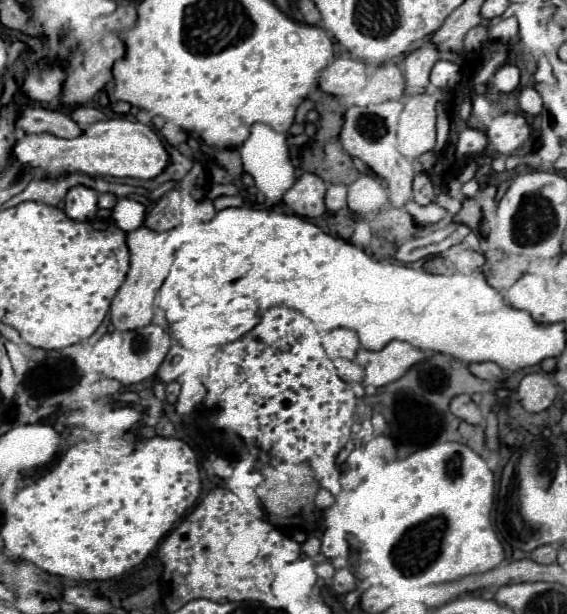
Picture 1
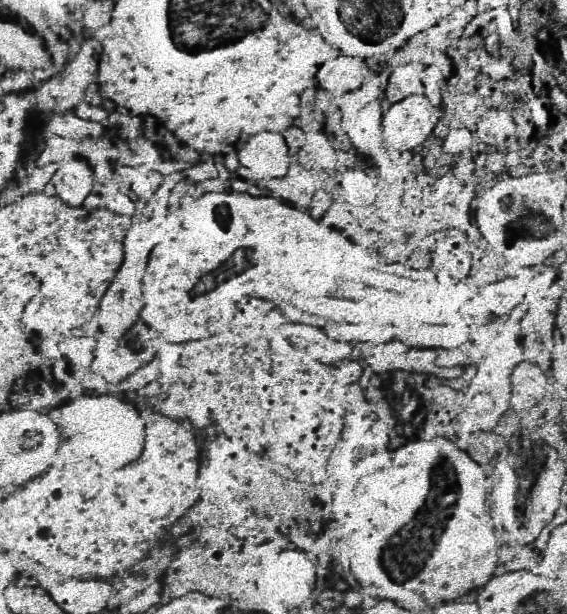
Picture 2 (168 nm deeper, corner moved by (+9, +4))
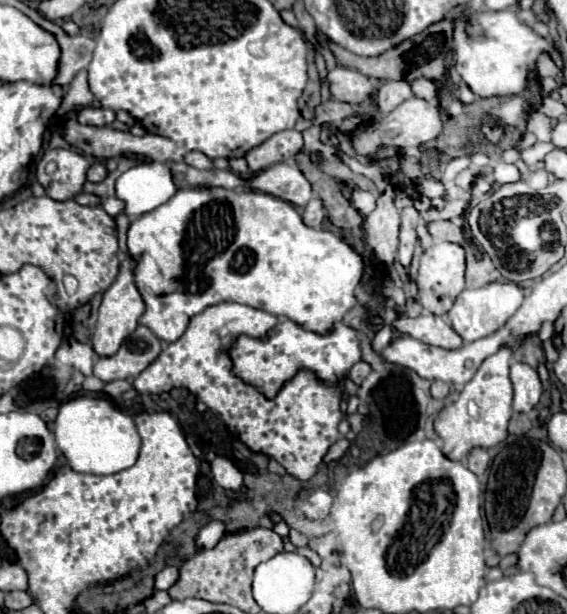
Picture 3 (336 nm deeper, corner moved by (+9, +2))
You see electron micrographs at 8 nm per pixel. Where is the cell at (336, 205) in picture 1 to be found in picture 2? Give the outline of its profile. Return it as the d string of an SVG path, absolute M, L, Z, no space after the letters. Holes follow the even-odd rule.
M316 191L316 195L314 195L314 199L312 199L312 205L310 205L310 211L312 211L312 215L314 217L322 217L328 209L330 209L330 205L332 205L332 195L330 193L326 193L326 191Z

